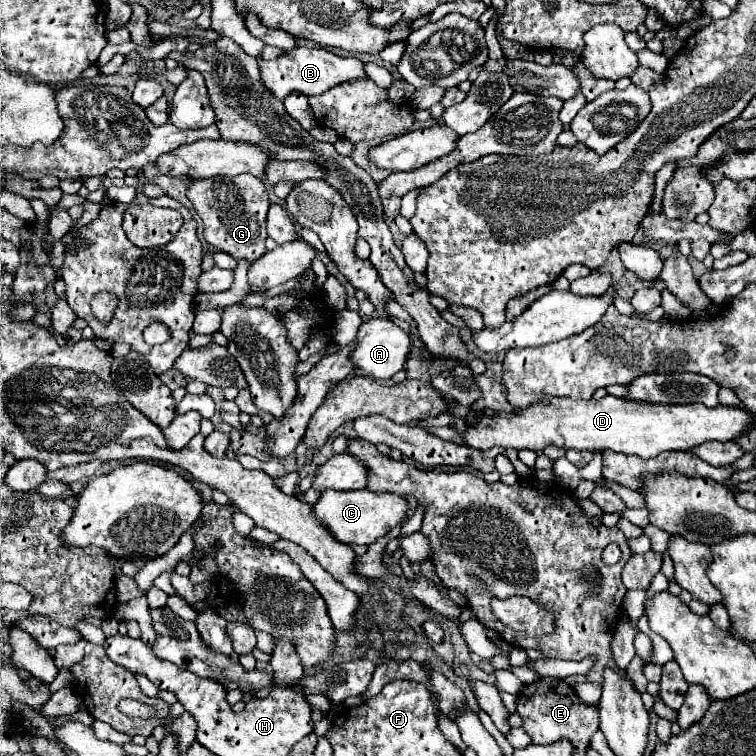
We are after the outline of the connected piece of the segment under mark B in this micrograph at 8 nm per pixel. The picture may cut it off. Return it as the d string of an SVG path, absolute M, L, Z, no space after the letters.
M294 48L294 50L284 52L280 58L270 60L270 62L258 60L258 66L260 66L260 76L262 76L264 86L280 102L284 102L290 94L302 94L306 98L320 96L322 92L326 92L342 82L366 76L364 64L358 58L336 56L334 52L330 52L326 48Z

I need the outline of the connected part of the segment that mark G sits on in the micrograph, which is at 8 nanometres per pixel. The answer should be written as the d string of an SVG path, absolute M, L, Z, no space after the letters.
M240 174L234 178L216 176L206 180L192 180L186 196L204 222L204 238L208 244L228 252L236 260L246 258L248 262L258 260L258 256L266 252L266 212L270 208L270 200L266 184L260 178L252 174Z

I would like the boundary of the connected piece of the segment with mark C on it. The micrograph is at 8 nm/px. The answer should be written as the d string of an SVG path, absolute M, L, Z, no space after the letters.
M326 490L320 494L318 502L312 506L312 516L318 520L338 542L342 544L372 544L384 536L392 526L400 524L408 510L406 500L396 494L376 494L370 490Z

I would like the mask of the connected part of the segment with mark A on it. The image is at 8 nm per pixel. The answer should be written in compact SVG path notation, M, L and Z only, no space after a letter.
M374 318L374 320L362 322L358 336L356 336L356 348L354 352L350 352L350 360L366 376L372 376L376 380L390 380L398 370L404 368L410 346L412 346L410 334L398 328L390 318Z

